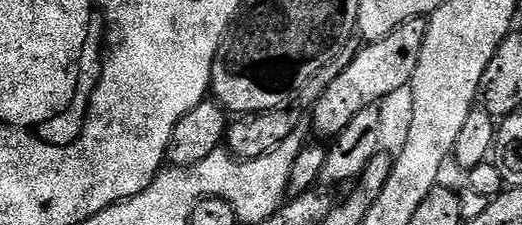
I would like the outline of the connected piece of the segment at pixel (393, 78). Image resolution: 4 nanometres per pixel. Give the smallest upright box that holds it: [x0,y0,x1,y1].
[311,18,427,140]

